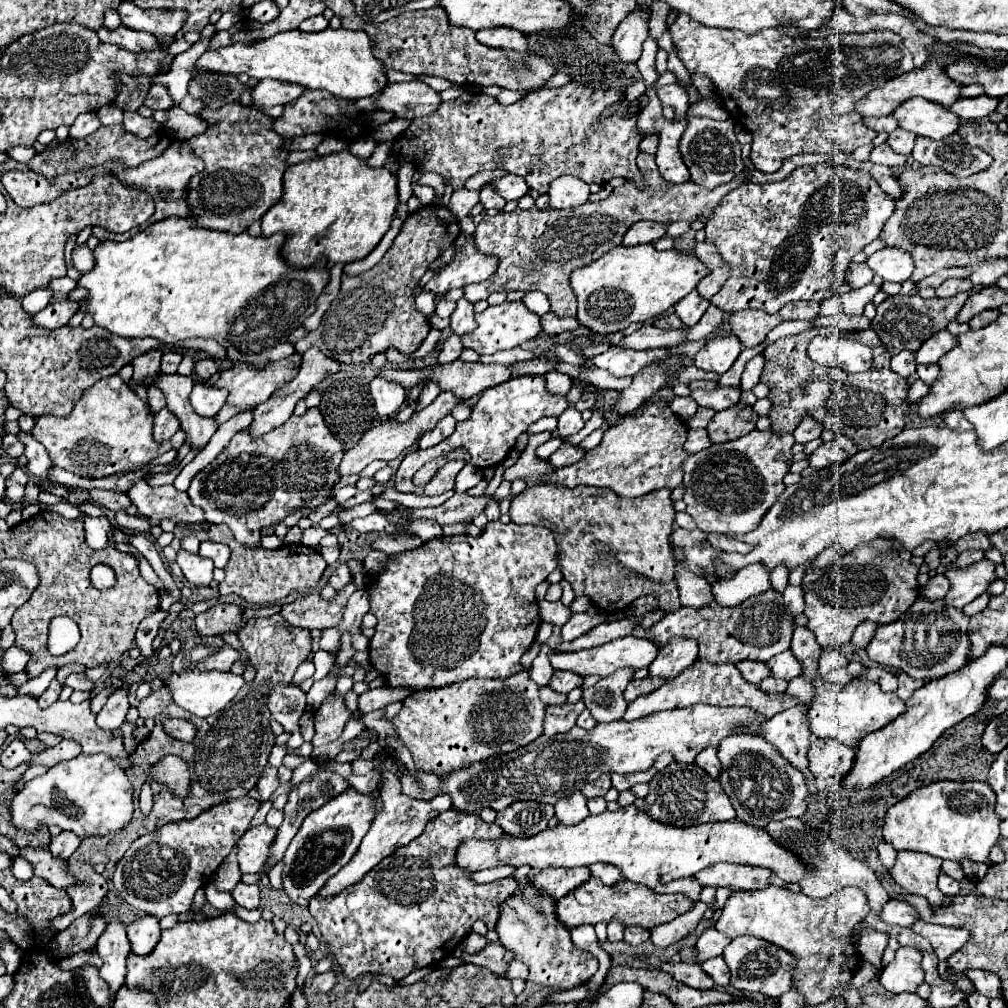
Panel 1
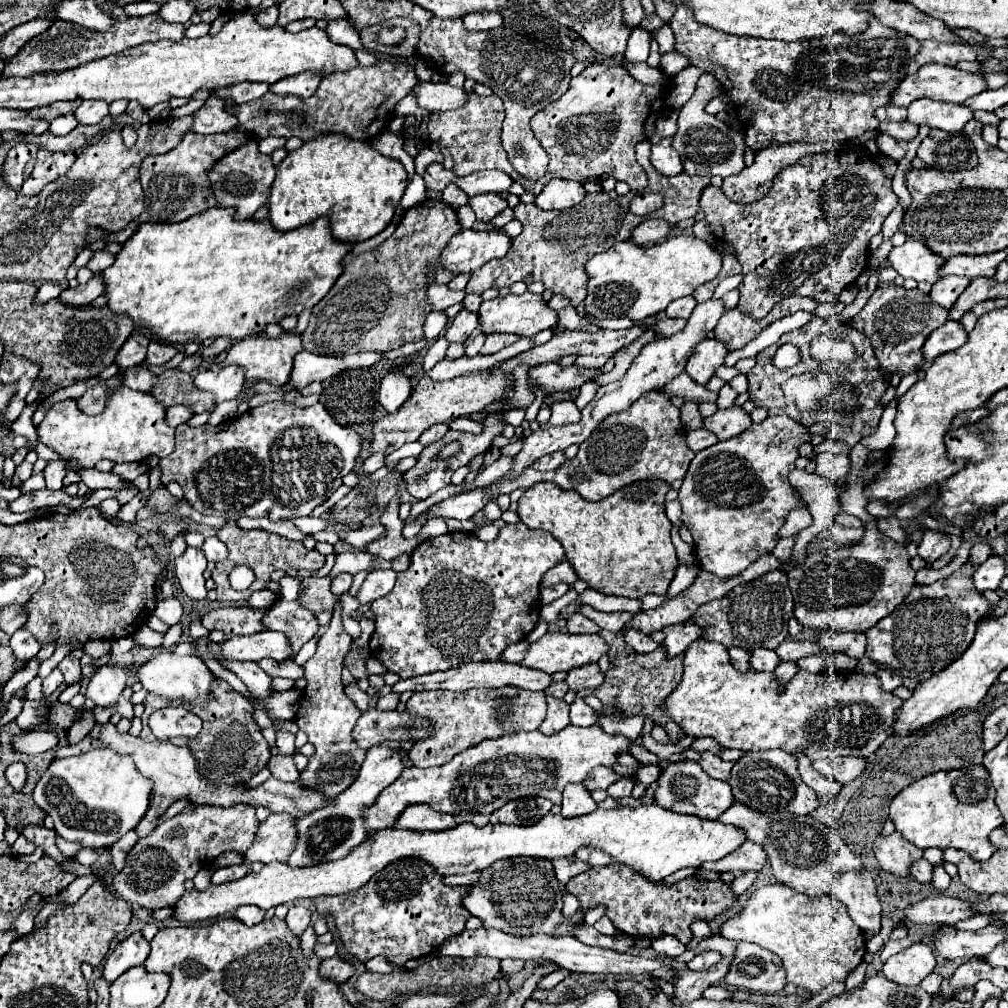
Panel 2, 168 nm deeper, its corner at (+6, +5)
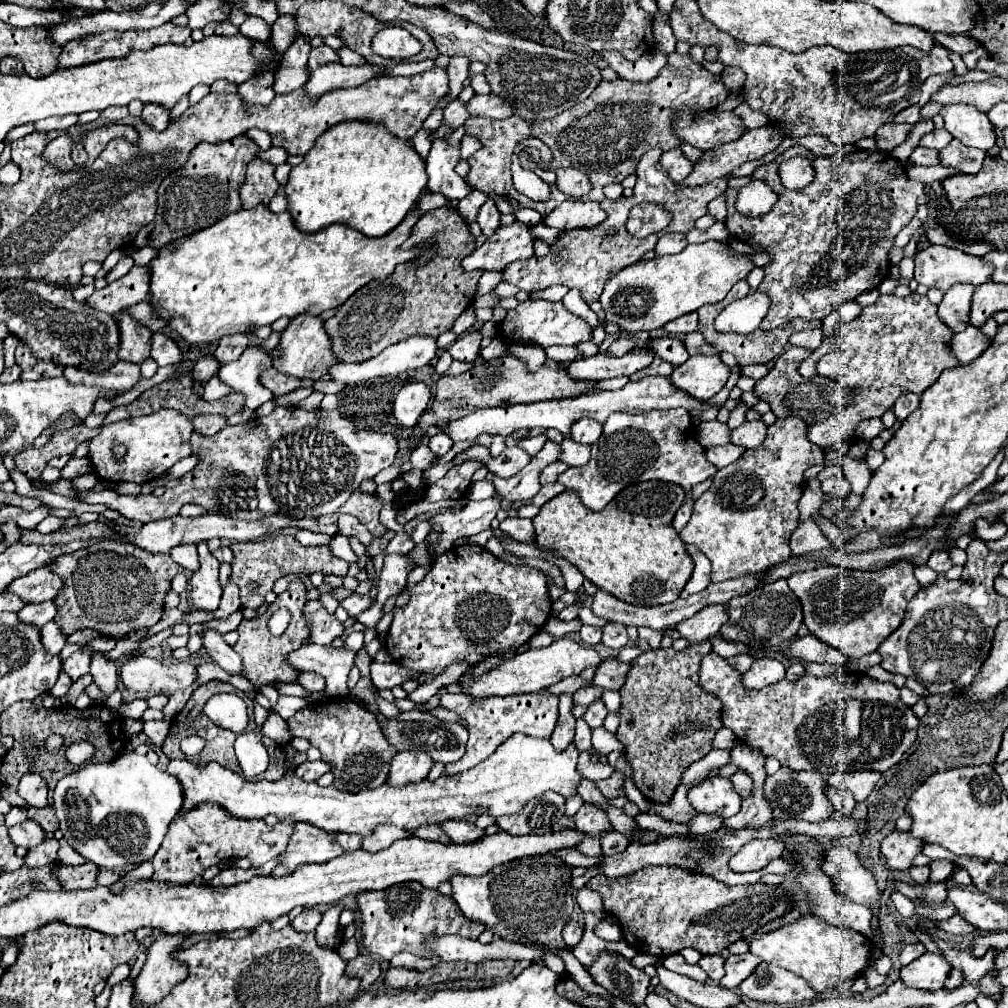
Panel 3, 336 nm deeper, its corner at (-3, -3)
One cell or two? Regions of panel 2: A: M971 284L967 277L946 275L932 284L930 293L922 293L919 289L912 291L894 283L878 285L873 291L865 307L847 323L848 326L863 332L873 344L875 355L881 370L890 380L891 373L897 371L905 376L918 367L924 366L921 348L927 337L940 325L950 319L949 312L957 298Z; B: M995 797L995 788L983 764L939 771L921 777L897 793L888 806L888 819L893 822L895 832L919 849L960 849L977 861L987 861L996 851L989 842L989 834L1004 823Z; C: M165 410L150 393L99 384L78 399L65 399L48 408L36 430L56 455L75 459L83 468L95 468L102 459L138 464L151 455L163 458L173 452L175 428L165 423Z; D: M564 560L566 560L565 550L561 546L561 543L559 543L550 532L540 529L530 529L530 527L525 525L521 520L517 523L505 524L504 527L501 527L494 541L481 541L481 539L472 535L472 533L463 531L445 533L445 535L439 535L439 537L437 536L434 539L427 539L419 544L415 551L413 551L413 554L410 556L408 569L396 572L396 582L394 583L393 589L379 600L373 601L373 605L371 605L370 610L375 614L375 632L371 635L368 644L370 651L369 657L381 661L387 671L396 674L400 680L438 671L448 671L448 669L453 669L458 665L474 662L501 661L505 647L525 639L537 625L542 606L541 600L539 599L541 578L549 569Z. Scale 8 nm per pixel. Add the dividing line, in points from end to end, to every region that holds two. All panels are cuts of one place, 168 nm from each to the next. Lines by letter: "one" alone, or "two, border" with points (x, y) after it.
A: two, border (928, 294), (934, 302), (949, 309)
B: one
C: two, border (110, 388), (103, 400), (102, 410), (94, 415), (85, 413), (78, 406), (78, 399)
D: one

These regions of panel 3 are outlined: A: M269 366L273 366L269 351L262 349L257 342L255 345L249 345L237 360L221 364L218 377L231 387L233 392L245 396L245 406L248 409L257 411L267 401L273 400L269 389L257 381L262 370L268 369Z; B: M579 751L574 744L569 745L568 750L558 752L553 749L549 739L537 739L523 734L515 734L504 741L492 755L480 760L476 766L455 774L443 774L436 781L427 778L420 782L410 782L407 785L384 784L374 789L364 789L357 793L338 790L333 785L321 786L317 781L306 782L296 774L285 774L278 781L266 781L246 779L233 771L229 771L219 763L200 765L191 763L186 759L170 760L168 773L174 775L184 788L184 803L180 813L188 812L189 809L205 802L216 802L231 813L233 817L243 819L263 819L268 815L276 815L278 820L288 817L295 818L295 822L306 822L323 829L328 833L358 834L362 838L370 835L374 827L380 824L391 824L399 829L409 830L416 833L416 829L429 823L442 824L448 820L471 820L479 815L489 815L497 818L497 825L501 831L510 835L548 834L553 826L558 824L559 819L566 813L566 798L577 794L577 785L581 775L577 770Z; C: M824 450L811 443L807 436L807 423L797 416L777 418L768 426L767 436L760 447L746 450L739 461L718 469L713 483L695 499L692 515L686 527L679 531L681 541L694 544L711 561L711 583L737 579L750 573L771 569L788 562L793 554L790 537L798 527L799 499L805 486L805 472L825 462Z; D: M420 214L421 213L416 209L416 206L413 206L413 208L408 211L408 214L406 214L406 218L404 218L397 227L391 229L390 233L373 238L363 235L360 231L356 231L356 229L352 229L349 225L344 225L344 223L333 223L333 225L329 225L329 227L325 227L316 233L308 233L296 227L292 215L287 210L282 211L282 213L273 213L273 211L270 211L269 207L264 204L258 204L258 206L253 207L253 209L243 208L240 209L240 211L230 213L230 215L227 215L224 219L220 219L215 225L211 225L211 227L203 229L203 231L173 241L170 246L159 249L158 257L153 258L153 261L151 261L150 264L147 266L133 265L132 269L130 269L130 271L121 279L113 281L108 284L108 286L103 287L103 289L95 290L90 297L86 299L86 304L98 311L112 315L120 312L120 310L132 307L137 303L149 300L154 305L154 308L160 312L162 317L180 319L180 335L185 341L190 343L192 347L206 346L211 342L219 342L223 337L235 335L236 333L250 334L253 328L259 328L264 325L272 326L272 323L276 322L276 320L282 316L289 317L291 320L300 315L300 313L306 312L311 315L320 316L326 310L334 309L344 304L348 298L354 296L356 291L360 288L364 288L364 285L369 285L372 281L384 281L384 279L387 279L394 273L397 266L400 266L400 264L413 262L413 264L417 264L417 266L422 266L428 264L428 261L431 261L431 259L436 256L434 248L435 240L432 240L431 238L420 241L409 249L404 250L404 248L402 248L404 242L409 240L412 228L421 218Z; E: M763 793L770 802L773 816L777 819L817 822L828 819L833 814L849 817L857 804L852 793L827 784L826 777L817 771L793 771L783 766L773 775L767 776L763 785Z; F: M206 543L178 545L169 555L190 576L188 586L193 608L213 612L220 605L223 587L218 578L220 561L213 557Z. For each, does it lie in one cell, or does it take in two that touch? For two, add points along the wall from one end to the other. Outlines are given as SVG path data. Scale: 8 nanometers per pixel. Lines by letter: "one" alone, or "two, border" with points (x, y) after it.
A: one
B: two, border (565, 798), (548, 790), (532, 798), (520, 810), (497, 818)
C: one
D: two, border (148, 266), (150, 272), (148, 299)
E: two, border (827, 784), (827, 797), (832, 803), (835, 813)
F: two, border (197, 544), (196, 551), (199, 566), (189, 575)

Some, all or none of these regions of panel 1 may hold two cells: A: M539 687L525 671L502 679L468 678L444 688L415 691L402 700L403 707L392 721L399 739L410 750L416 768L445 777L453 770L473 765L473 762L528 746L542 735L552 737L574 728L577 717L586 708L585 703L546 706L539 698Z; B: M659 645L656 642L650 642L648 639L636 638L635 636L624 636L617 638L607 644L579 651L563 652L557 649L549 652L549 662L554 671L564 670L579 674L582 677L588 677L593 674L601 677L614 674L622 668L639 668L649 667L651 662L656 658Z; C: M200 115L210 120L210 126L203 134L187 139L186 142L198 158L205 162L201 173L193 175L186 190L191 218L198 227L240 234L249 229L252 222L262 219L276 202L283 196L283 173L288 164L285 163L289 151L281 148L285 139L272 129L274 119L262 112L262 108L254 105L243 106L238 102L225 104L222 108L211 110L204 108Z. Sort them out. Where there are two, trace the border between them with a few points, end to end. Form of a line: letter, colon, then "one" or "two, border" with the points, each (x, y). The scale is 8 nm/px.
A: two, border (546, 706), (543, 718), (543, 734)
B: one
C: one

